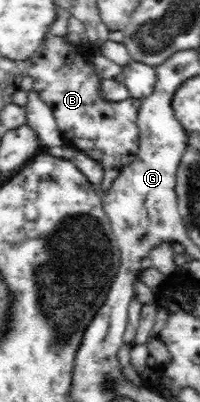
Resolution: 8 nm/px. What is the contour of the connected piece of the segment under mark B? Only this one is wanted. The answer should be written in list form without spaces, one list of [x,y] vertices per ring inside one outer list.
[[[48,34],[40,49],[19,66],[24,75],[32,77],[33,91],[52,108],[58,128],[72,145],[92,159],[100,160],[104,170],[110,167],[122,169],[132,163],[138,153],[137,117],[141,100],[112,101],[104,98],[100,90],[104,78],[91,61],[80,63],[80,59],[89,59],[88,55],[83,55],[80,46],[68,43],[65,36]]]

